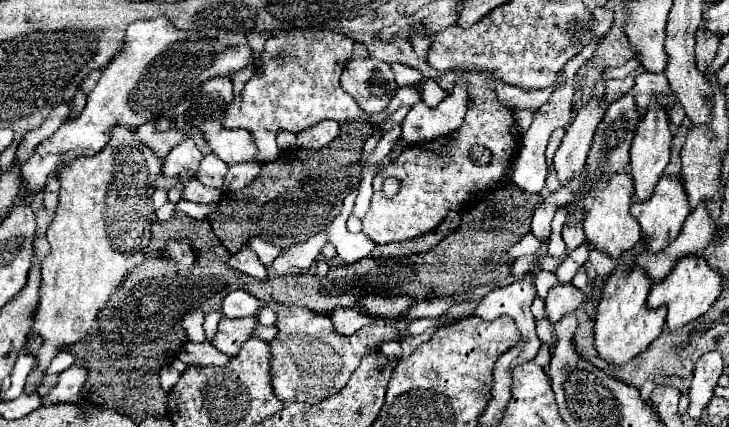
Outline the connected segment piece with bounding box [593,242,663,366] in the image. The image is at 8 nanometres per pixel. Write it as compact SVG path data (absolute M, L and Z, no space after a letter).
M643 242L635 246L635 250L629 250L623 254L623 258L617 262L615 272L607 278L599 306L595 316L595 334L593 334L593 346L599 358L613 366L623 366L635 356L643 354L651 342L663 332L663 310L647 310L645 298L651 290L649 278L645 278L645 272L633 264L635 256L643 250Z

